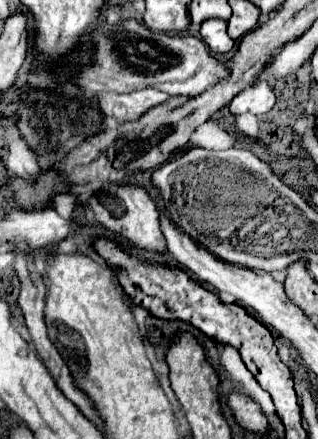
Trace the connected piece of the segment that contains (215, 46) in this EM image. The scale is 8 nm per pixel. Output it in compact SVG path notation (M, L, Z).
M210 19L204 21L200 27L200 35L202 41L206 41L206 45L210 47L212 53L230 53L234 47L234 39L226 33L226 21L222 19Z

